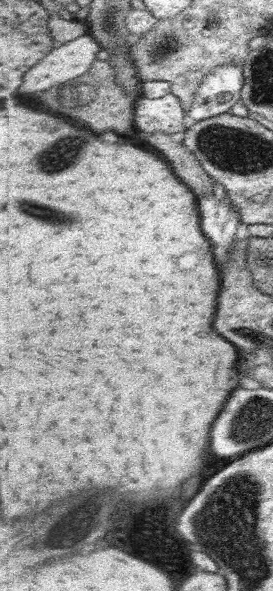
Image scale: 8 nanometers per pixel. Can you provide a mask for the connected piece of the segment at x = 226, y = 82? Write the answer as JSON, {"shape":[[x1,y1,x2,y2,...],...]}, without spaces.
{"shape":[[231,63,206,75,193,98,188,116,200,122,230,112,242,99,244,68,244,63]]}

